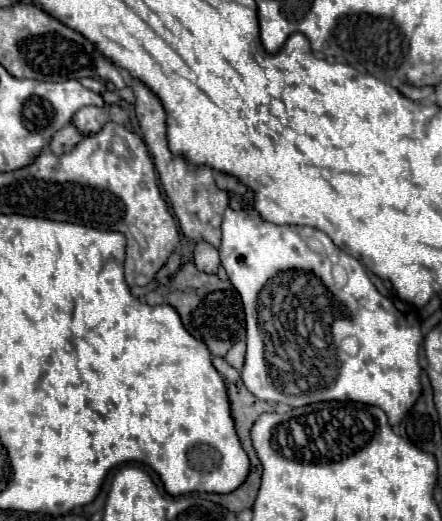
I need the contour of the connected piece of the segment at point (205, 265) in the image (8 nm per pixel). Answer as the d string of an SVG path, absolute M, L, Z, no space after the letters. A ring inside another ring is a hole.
M206 242L196 244L194 248L194 264L198 270L208 272L208 274L216 274L220 258L218 258L218 250Z

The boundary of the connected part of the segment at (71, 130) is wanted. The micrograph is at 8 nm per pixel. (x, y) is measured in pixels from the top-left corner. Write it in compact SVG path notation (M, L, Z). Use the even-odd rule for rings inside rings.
M68 124L60 132L56 132L56 136L52 136L48 150L56 154L64 154L64 152L70 152L80 140L82 140L82 134L72 124Z

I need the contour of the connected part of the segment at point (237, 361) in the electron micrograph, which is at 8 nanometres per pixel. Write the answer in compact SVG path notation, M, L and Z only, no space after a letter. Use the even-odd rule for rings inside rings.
M236 342L236 344L228 350L228 354L224 356L224 360L226 360L230 366L234 366L234 368L242 368L242 364L244 364L244 352L246 352L246 344L244 344L244 342Z

